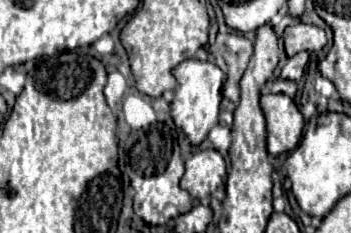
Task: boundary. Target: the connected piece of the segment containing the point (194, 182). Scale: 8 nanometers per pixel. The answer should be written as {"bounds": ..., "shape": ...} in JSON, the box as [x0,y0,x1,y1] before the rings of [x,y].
{"bounds":[181,150,225,200],"shape":[[[197,150],[185,162],[181,188],[193,198],[205,200],[225,182],[225,160],[217,150]]]}

